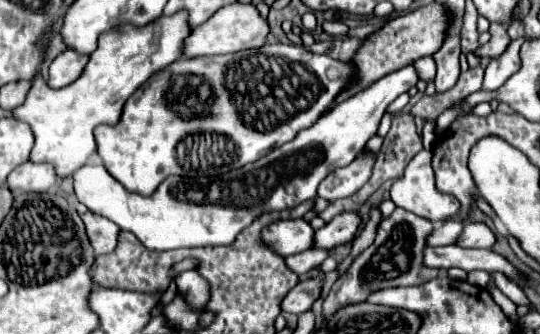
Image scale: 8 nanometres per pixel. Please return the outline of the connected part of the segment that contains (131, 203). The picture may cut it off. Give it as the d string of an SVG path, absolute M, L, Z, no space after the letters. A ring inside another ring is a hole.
M412 65L402 67L376 83L372 83L368 89L352 95L350 99L342 101L336 105L332 111L322 115L314 127L308 127L306 131L300 131L290 143L284 143L282 147L272 149L268 155L262 159L244 165L240 169L216 175L216 177L178 177L170 175L166 177L160 187L150 195L142 197L138 193L128 191L122 183L118 183L102 165L84 165L74 173L74 191L80 203L84 203L90 211L114 221L120 229L132 231L146 249L156 249L156 251L170 251L170 249L180 249L180 247L206 247L206 245L230 245L236 235L248 227L256 217L262 213L270 211L282 211L282 209L292 209L298 203L306 199L314 199L320 181L334 171L336 167L344 167L354 161L358 151L368 143L372 135L376 135L378 125L382 115L386 113L386 107L402 93L406 93L410 87L414 87L418 81L416 71Z

